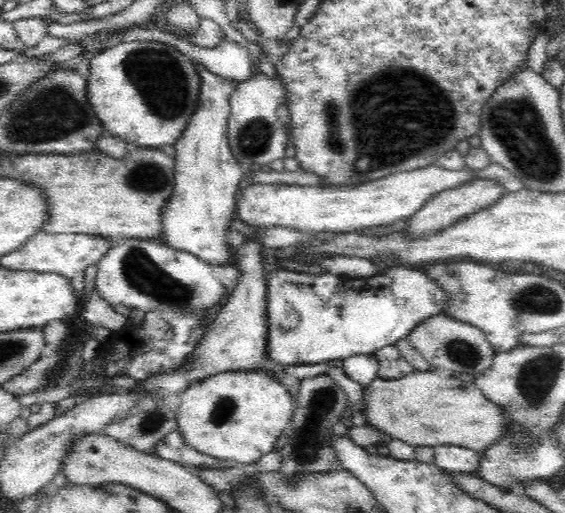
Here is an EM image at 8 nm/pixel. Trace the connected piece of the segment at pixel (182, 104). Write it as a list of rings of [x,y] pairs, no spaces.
[[[119,42],[89,60],[87,100],[106,134],[134,143],[138,148],[161,149],[175,145],[198,105],[201,77],[196,65],[175,46],[152,42]]]

